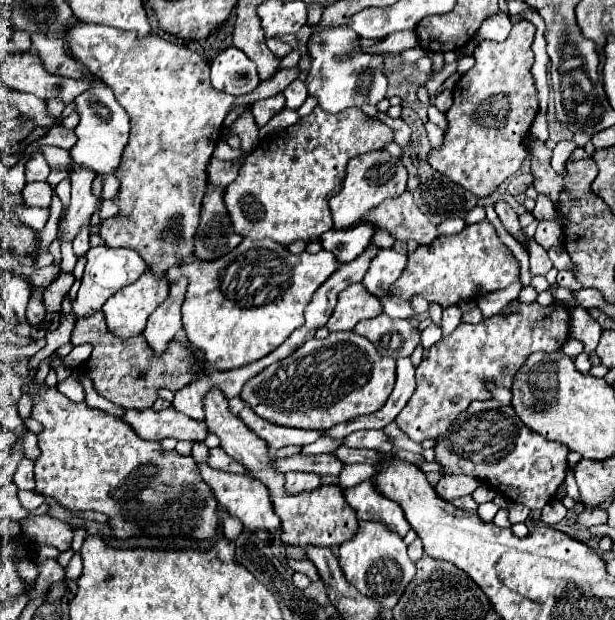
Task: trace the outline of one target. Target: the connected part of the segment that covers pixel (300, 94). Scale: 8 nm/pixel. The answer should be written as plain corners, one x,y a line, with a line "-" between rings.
296,78
296,80
284,90
284,96
286,96
286,106
292,108
292,110
298,110
298,108
304,104
306,96
308,96
304,82
302,82
300,78

